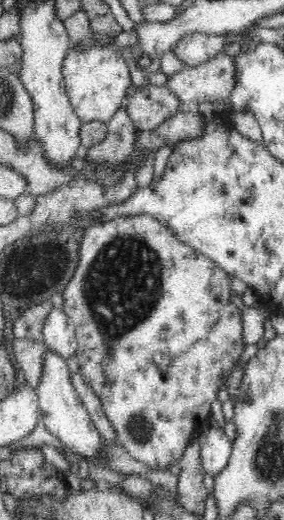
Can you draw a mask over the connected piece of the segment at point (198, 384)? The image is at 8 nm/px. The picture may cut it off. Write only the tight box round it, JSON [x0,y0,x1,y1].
[63,215,245,470]

